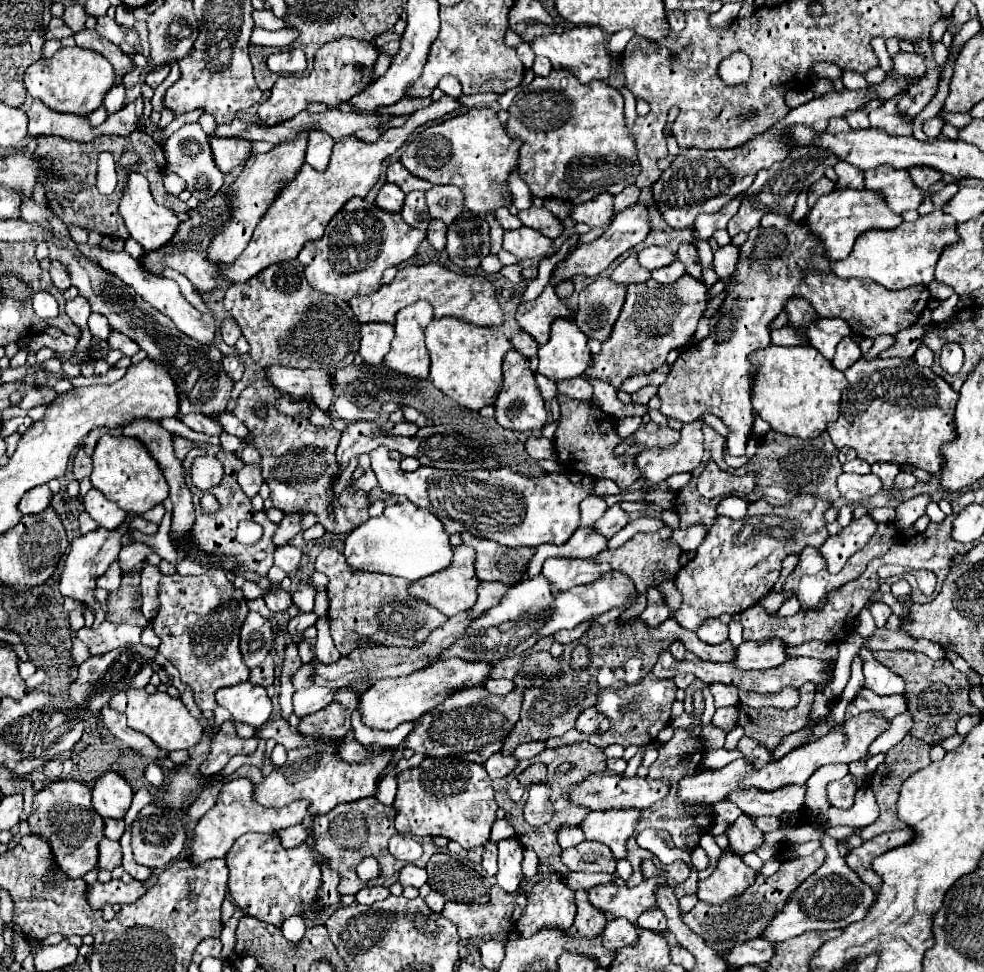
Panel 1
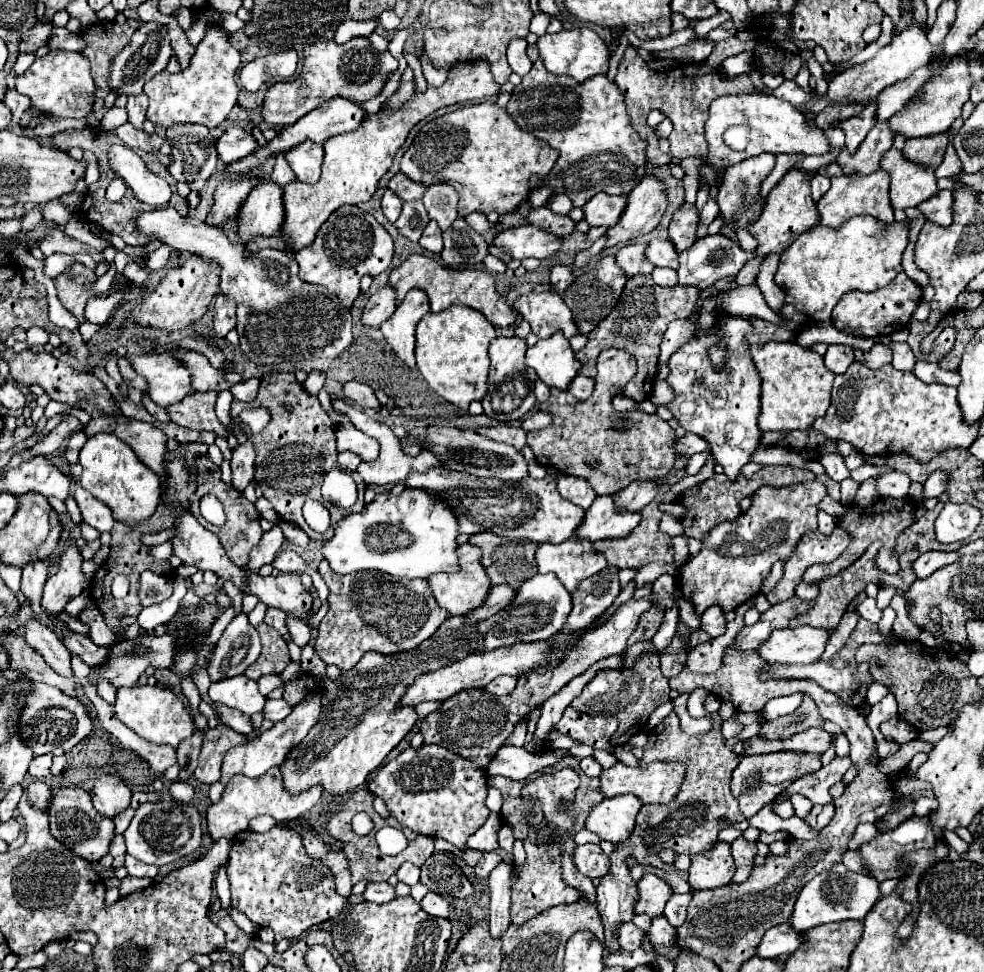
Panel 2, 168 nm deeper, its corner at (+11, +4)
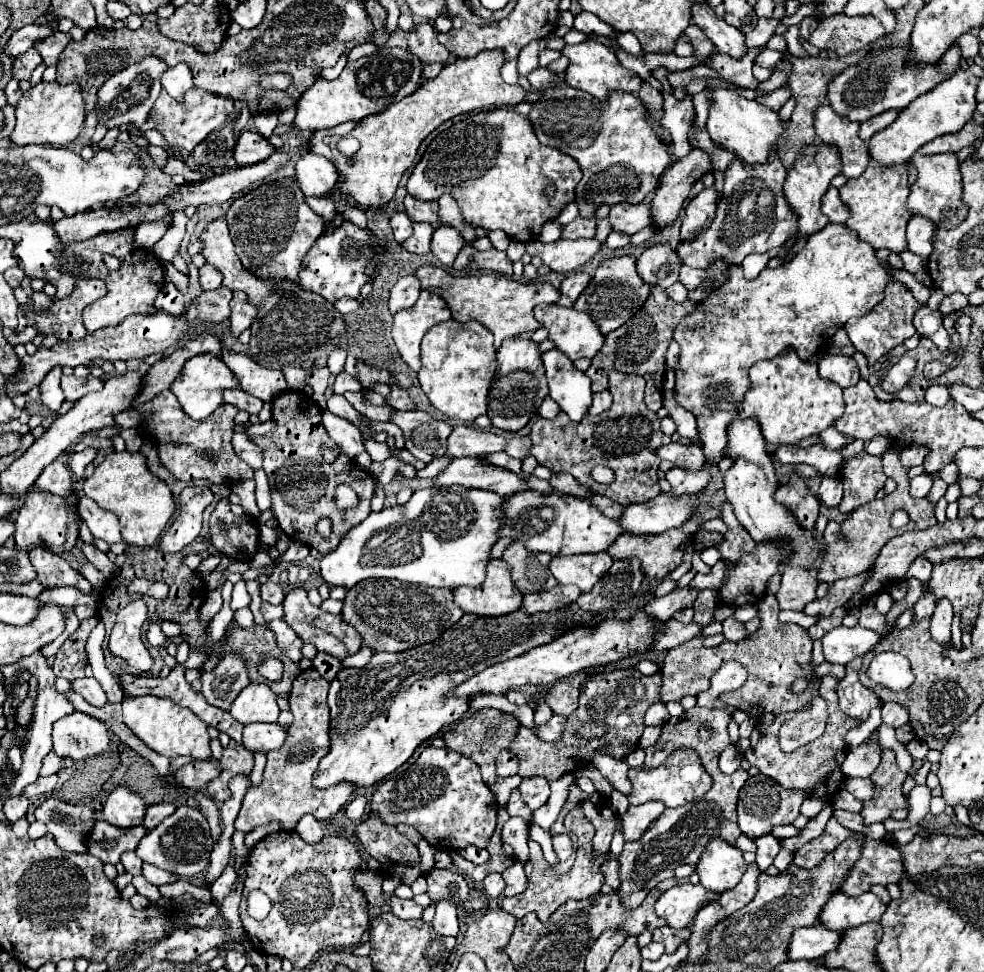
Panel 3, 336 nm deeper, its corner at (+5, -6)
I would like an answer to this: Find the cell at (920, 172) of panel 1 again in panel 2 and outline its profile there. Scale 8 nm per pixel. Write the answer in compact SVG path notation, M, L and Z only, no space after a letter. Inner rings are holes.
M945 131L937 135L907 139L903 153L915 163L925 163L925 167L939 167L945 155L945 147L949 143L949 135L951 133Z

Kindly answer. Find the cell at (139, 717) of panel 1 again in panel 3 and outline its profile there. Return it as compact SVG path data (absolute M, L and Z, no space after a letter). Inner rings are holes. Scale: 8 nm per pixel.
M155 695L125 697L121 705L123 705L123 723L153 751L165 757L177 757L177 755L189 755L195 759L211 757L207 725L193 711Z

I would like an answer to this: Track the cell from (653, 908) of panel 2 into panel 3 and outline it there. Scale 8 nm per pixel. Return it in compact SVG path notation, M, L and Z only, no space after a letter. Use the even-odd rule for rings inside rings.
M675 885L667 889L655 903L655 913L661 917L669 927L687 927L689 921L697 915L697 911L705 905L715 901L719 895L709 893L701 885Z

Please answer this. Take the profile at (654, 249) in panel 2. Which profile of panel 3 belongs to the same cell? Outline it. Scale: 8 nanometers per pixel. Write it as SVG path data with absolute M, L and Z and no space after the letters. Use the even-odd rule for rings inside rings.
M681 265L681 273L679 273L679 281L691 291L695 287L701 285L701 281L705 281L707 275L703 269L693 269L693 267L687 267L687 265Z

